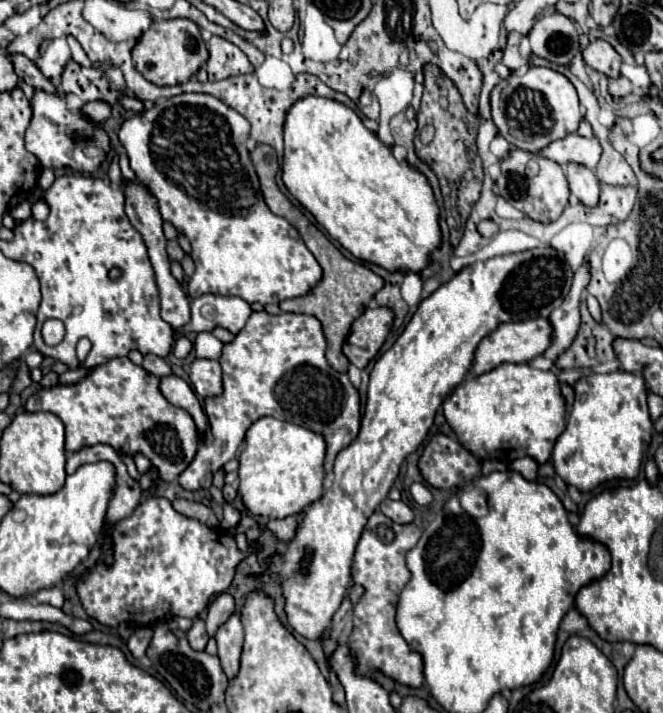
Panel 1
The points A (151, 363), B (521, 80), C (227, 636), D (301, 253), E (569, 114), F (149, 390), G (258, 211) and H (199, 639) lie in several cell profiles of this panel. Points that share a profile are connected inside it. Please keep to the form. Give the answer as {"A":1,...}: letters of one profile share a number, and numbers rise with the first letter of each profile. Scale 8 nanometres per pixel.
{"A":1,"B":2,"C":3,"D":4,"E":2,"F":5,"G":4,"H":6}

